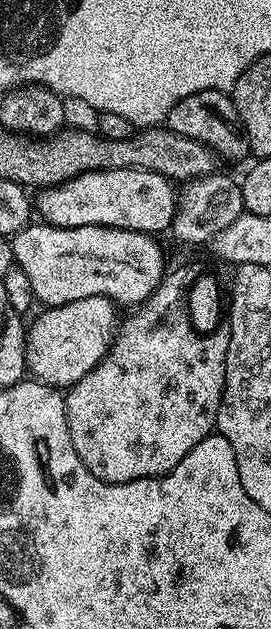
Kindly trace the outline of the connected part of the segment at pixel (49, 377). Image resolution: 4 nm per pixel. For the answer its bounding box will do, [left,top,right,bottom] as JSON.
[25,296,117,388]

